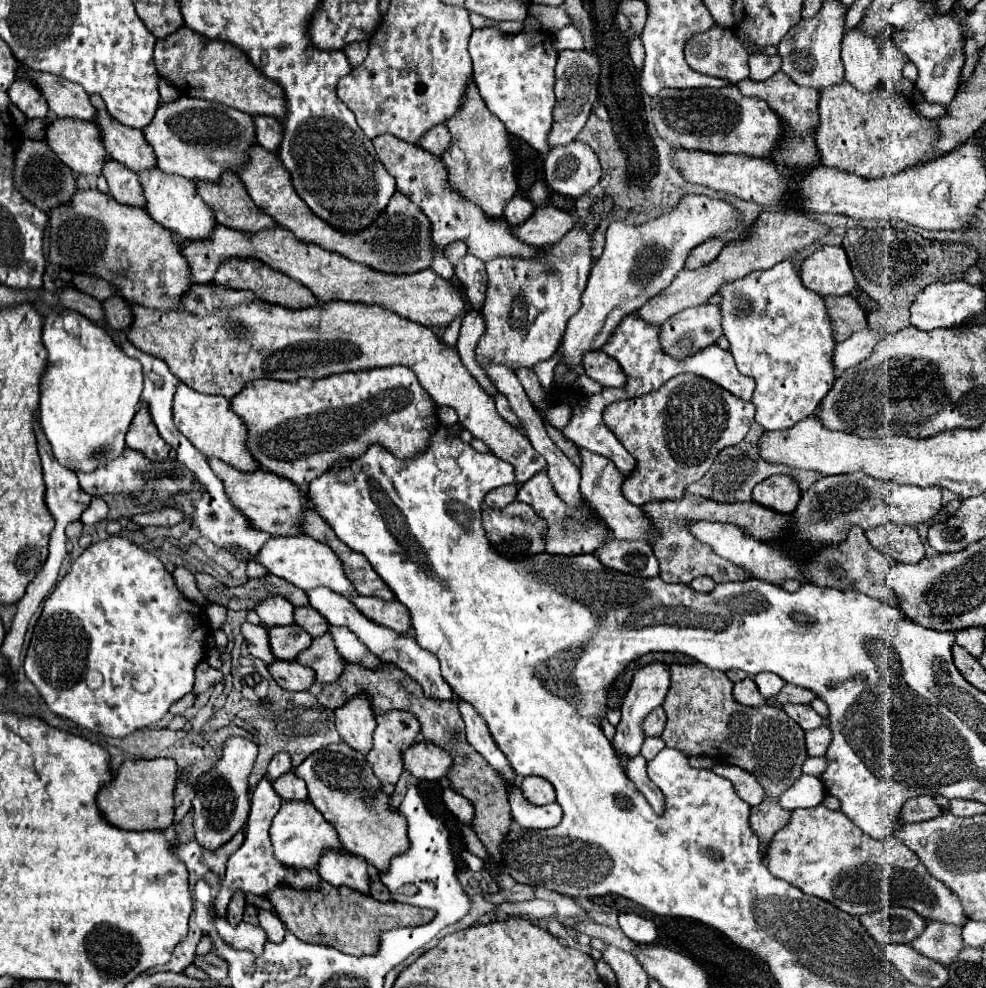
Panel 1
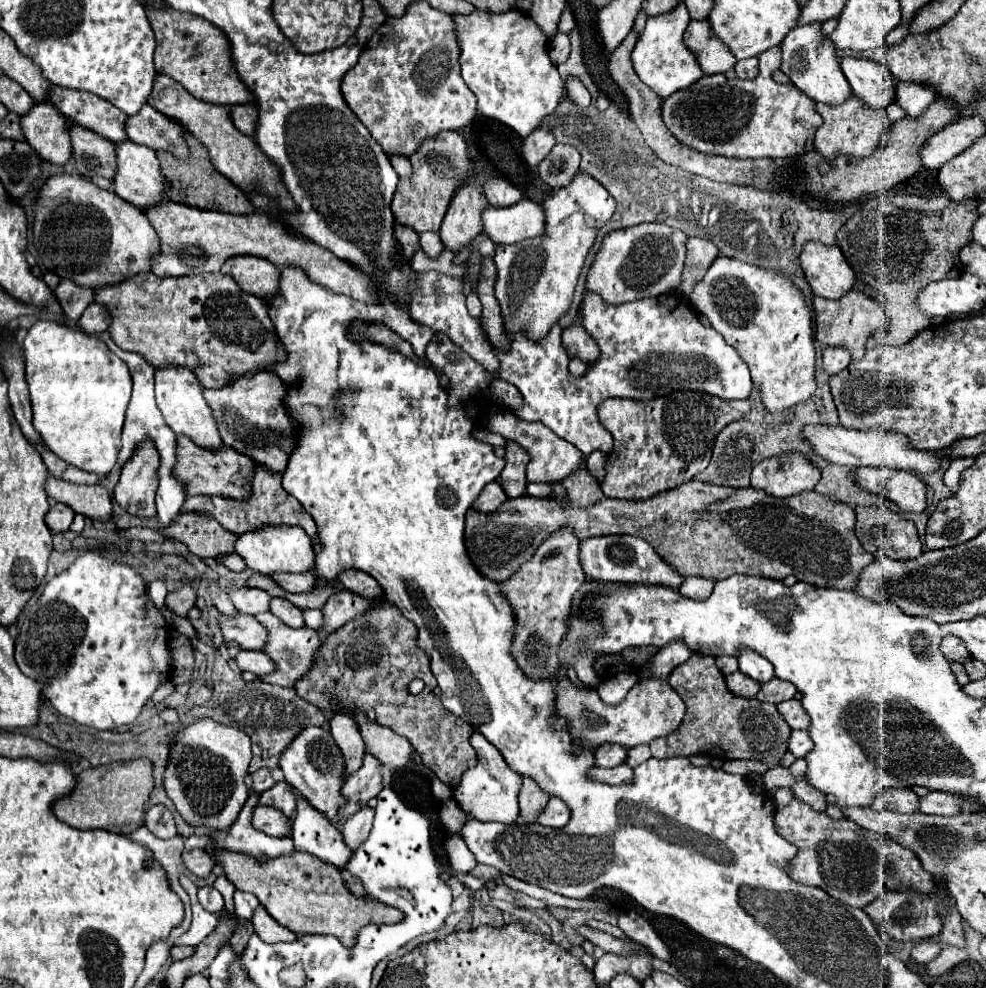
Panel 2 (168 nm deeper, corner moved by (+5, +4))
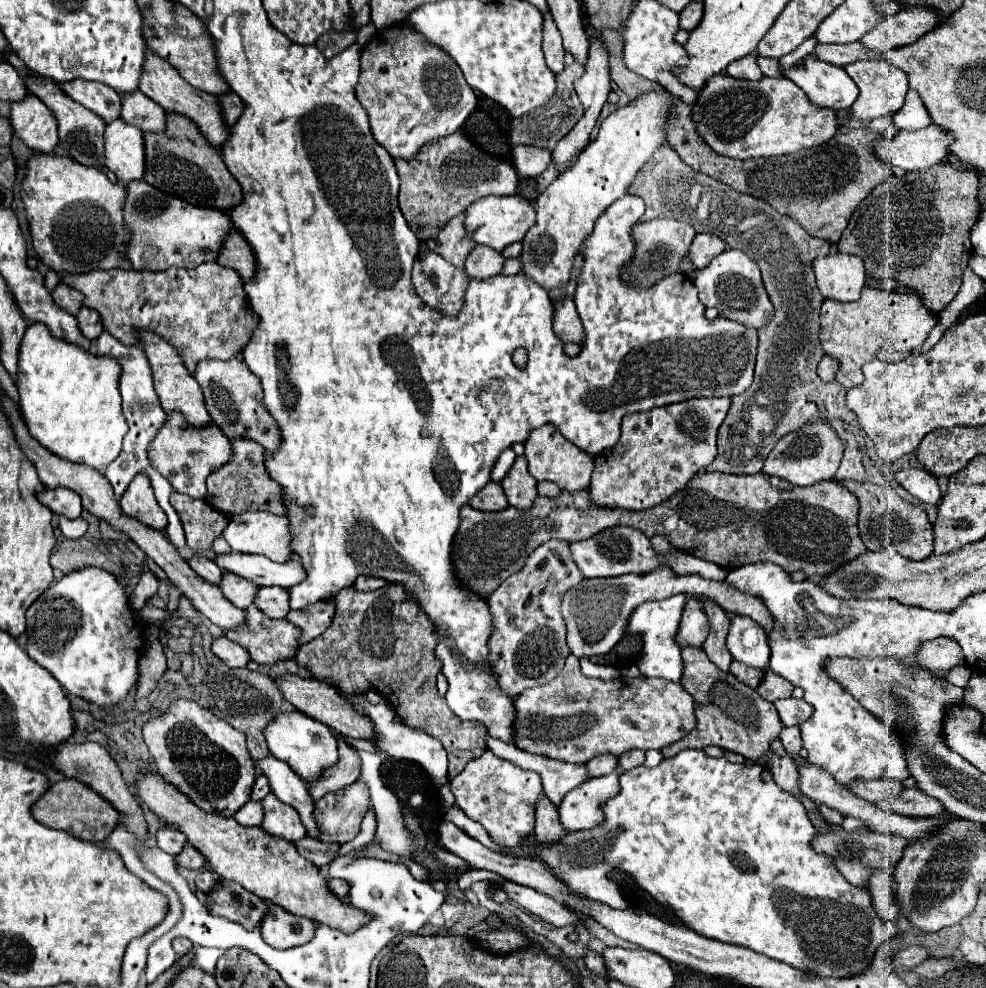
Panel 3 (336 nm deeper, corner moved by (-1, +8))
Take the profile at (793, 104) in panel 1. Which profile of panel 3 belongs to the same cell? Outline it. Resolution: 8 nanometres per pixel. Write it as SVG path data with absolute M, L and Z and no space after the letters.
M759 54L757 56L757 66L763 72L763 76L779 76L779 62L775 58L763 58Z

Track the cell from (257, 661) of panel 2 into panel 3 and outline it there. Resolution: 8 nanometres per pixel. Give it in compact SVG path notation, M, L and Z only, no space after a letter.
M225 636L213 638L211 642L211 652L221 658L227 666L235 668L235 666L247 666L247 652L243 652L243 648L239 648L239 644L227 640Z

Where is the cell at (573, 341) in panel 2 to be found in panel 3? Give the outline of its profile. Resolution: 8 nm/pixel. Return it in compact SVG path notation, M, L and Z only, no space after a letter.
M565 296L553 302L553 330L563 342L583 342L583 324L575 310L573 298Z

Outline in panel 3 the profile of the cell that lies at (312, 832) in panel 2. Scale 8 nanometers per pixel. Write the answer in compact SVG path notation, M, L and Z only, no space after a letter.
M267 754L261 760L257 760L255 766L261 770L263 776L267 776L271 792L281 802L293 806L301 814L301 820L303 820L303 824L307 828L307 836L317 838L319 834L315 832L315 820L313 820L315 802L307 800L307 784L305 784L305 780L299 778L285 762L277 760L271 754Z

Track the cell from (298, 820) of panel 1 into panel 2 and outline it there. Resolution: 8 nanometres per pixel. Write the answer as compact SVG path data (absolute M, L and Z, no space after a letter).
M259 806L253 814L253 826L275 838L291 838L291 818L287 818L279 808Z

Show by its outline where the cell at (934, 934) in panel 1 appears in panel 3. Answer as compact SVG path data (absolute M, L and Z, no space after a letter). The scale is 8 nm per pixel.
M909 946L905 950L899 950L893 954L893 968L897 966L907 966L907 968L913 968L921 962L925 962L929 956L927 956L927 950L921 948L921 946Z

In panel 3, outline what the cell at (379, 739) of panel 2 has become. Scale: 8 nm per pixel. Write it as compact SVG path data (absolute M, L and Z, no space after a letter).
M283 674L283 676L275 676L273 678L275 686L279 688L279 692L283 694L283 698L287 702L291 702L299 712L331 726L337 734L347 734L351 738L363 738L363 740L369 740L371 738L371 726L367 724L367 718L355 714L355 710L343 700L341 692L335 690L333 686L329 684L323 684L319 680L305 680L297 674Z

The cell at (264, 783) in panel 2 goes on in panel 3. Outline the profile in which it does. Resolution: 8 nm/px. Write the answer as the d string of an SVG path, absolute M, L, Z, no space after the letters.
M257 776L255 784L253 784L251 800L255 800L255 802L261 802L261 800L263 800L267 794L269 794L269 788L267 788L267 780L263 780L263 776Z

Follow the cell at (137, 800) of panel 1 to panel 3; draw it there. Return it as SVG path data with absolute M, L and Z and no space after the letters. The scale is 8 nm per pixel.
M73 778L53 782L47 792L31 806L31 814L37 822L53 830L63 830L85 842L103 842L119 822L119 814L111 808L111 804L107 804L107 800L103 800L97 792L91 792L91 788Z

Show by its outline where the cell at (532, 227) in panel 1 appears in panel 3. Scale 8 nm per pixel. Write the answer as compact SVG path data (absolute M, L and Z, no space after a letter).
M517 194L515 196L485 196L481 200L475 200L465 210L467 236L475 244L483 244L493 250L503 250L505 246L523 240L523 236L533 224L535 224L535 208Z

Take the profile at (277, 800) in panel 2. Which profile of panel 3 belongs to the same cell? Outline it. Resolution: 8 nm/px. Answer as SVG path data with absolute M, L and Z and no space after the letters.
M267 794L261 802L263 806L263 822L261 828L275 836L275 838L285 838L289 842L305 838L307 830L299 818L299 812L281 800L275 800L275 796Z

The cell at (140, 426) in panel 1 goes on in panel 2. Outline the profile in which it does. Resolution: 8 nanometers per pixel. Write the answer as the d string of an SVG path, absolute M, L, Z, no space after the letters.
M147 438L137 444L131 460L123 466L121 480L115 486L115 502L133 516L155 518L155 492L159 484L159 464L155 444Z

